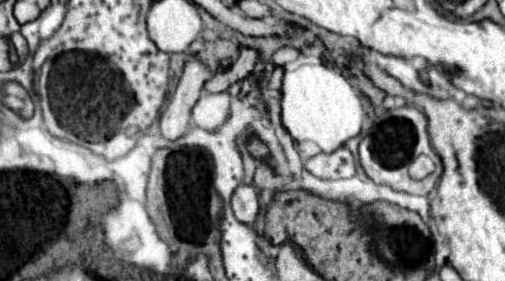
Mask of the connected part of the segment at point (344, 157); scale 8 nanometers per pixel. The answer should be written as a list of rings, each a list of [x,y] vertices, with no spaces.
[[[347,147],[333,153],[319,153],[305,161],[305,169],[319,179],[341,179],[355,175],[355,161]]]

